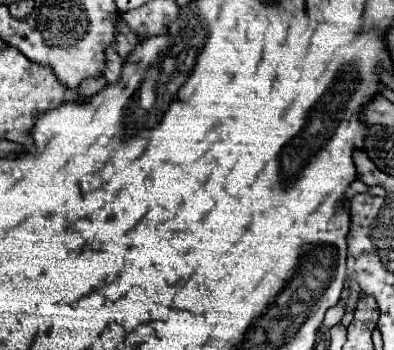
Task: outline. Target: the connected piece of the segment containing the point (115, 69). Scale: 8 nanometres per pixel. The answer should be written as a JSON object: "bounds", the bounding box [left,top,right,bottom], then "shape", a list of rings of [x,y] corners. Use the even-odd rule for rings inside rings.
{"bounds":[103,46,123,82],"shape":[[[113,46],[107,48],[107,66],[103,70],[103,76],[107,78],[107,82],[117,82],[121,76],[121,68],[123,68],[123,58],[119,58],[117,50]]]}

